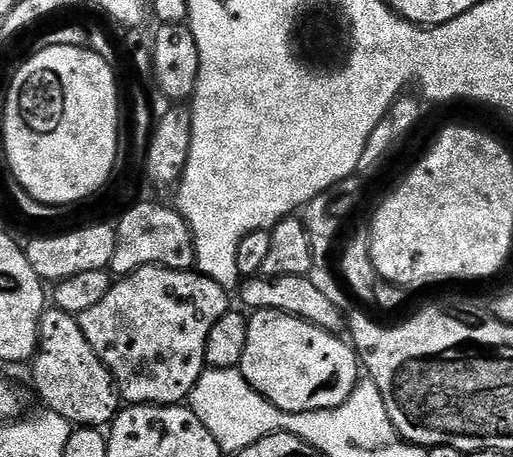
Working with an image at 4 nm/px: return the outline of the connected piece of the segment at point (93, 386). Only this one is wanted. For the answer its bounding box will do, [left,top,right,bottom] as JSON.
[31,309,122,428]

